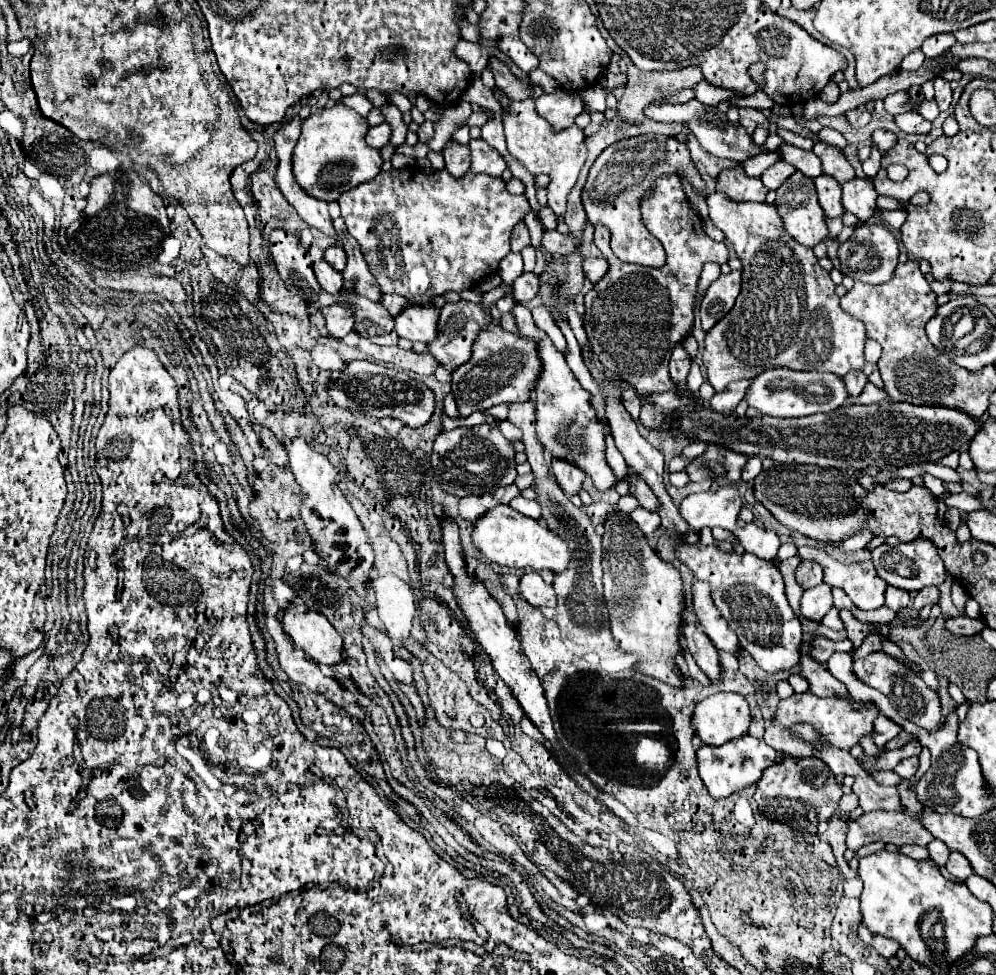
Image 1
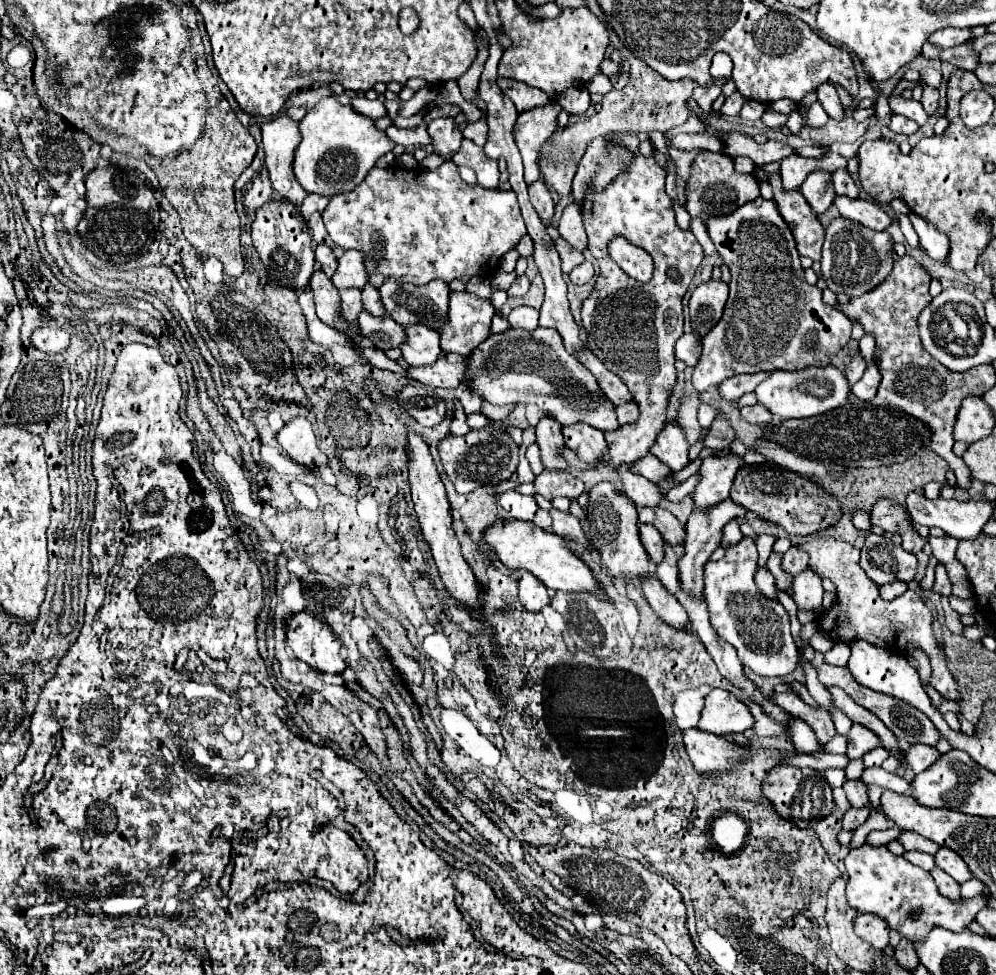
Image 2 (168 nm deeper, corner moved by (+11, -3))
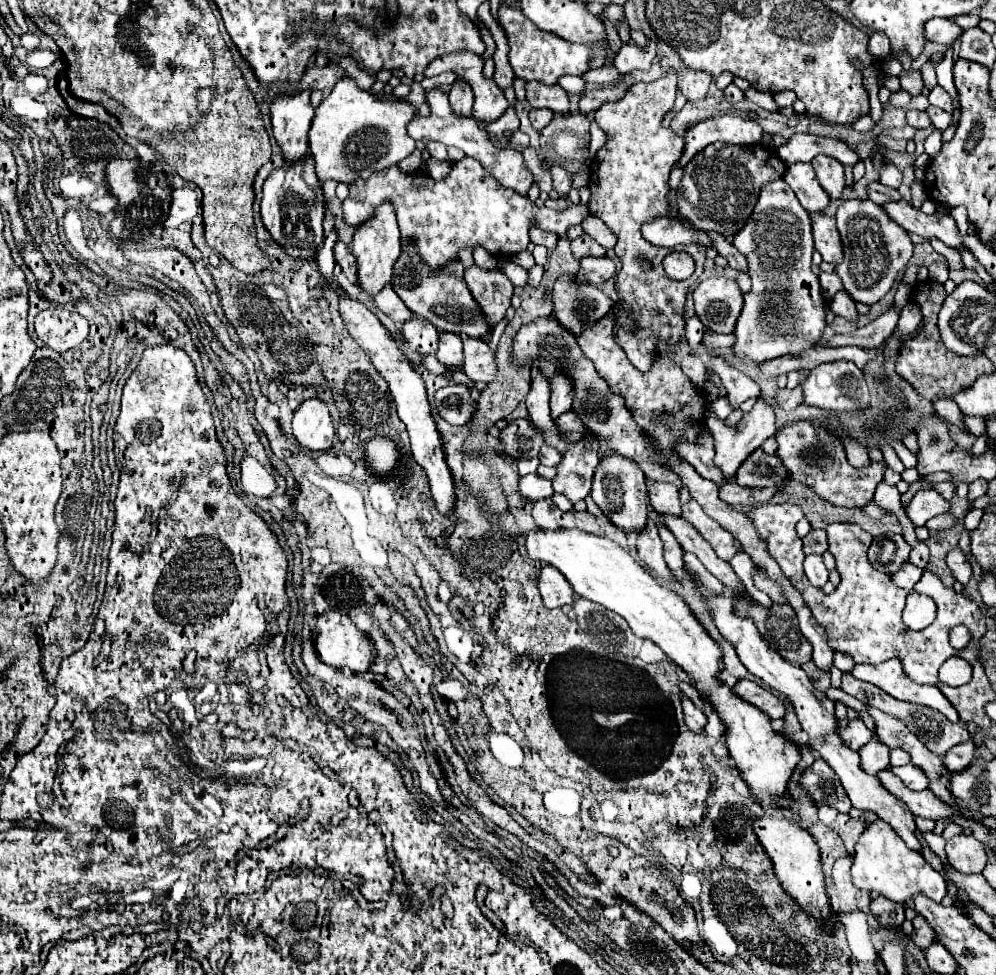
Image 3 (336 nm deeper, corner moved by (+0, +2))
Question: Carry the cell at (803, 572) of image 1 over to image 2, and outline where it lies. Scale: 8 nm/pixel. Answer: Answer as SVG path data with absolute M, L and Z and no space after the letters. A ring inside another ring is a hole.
M790 547L782 557L782 569L784 573L796 577L796 573L802 573L804 569L808 569L808 555L798 547Z

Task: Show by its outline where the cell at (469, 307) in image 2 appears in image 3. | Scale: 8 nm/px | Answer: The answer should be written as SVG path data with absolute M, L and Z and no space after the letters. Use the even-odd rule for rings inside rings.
M475 264L465 270L465 280L473 298L485 312L487 320L491 324L497 324L511 306L513 296L511 280L501 270L485 270Z

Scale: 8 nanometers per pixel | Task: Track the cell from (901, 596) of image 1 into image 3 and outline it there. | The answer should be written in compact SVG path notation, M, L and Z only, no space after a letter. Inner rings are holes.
M909 562L909 564L903 564L903 568L899 568L899 572L895 572L891 578L899 588L903 588L907 592L913 592L913 586L919 582L921 574L923 574L923 570Z

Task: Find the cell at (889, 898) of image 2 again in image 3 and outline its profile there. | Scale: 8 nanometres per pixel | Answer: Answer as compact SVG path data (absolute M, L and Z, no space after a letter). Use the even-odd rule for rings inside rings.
M875 820L865 826L863 834L859 836L855 844L855 856L851 866L853 884L861 890L869 890L873 894L887 896L895 902L909 902L913 894L921 892L935 902L941 902L945 898L945 882L939 872L935 872L927 860L921 856L921 852L909 850L905 842L899 838L899 834L885 824L883 820Z

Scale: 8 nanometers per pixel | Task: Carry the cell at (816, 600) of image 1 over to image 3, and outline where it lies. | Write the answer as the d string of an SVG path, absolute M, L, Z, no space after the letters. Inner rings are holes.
M805 556L803 566L805 566L805 576L807 576L807 580L809 580L813 586L823 588L825 582L829 580L829 578L827 578L827 576L829 576L829 570L825 568L823 558L821 558L821 556Z

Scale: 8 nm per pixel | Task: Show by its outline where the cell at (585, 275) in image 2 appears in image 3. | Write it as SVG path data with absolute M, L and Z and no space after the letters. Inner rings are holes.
M603 256L603 258L583 258L581 260L581 270L583 270L583 276L591 284L603 284L603 282L607 282L615 276L617 268L615 268L613 260Z

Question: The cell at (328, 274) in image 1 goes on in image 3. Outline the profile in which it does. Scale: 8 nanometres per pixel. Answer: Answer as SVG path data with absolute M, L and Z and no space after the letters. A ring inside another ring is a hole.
M343 296L339 310L341 310L341 316L347 324L347 330L351 332L355 342L365 350L365 354L373 360L375 368L383 374L383 378L389 384L389 390L391 390L393 400L397 404L399 418L407 426L407 432L409 432L409 438L411 438L413 458L429 476L431 496L435 500L437 510L441 514L451 514L451 510L453 510L453 476L451 476L451 470L445 462L445 454L443 454L443 448L441 448L441 436L439 436L437 424L431 416L431 406L429 406L429 400L427 400L427 390L425 390L423 378L415 372L411 362L403 356L403 352L397 348L395 340L391 338L391 334L385 330L385 326L379 322L379 318L371 310L367 310L361 302L349 300L347 296Z

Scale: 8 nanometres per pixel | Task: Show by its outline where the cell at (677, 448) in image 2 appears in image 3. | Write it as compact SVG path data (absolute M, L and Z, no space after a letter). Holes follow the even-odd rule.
M701 432L697 444L679 444L679 454L699 474L703 474L703 478L715 482L719 488L723 486L723 472L719 472L719 468L715 468L715 464L713 464L715 448L713 448L713 436L711 434Z

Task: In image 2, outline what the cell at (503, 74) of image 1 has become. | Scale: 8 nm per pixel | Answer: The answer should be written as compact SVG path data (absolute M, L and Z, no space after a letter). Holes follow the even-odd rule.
M500 77L498 79L498 85L500 89L504 91L504 95L508 95L512 99L512 103L516 105L516 109L522 113L522 111L528 111L536 105L546 105L550 103L550 97L540 91L540 89L532 89L530 85L524 85L522 81L512 81L512 79L504 79Z

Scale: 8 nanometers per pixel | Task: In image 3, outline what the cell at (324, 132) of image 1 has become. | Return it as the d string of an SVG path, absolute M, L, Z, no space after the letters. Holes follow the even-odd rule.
M351 76L337 80L331 94L317 106L309 130L309 152L315 158L319 180L351 184L409 156L415 150L415 140L407 134L407 124L417 112L419 108L407 100L389 102L377 98L371 90L361 90Z

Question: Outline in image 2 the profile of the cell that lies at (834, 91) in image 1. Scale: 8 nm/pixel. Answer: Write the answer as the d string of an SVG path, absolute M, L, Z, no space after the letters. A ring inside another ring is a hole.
M816 101L816 103L808 109L808 125L812 125L812 127L822 127L826 121L828 121L828 115L826 115L822 103Z

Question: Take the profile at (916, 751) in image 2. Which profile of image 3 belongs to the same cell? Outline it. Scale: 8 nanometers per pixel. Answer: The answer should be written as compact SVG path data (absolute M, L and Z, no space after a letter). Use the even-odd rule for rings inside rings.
M974 723L967 724L967 730L969 730L969 740L965 740L963 744L951 748L951 752L945 754L945 766L951 768L951 772L963 772L965 768L969 768L969 764L975 760L975 750L977 750L977 744L973 740L975 732L977 732L977 726Z

